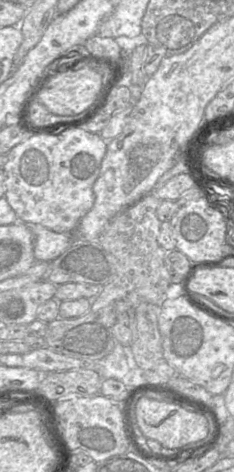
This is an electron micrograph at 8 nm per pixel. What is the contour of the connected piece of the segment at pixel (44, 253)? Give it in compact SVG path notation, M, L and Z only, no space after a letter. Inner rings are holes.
M40 224L27 225L34 236L34 257L36 261L53 261L72 242L72 234L57 233Z

